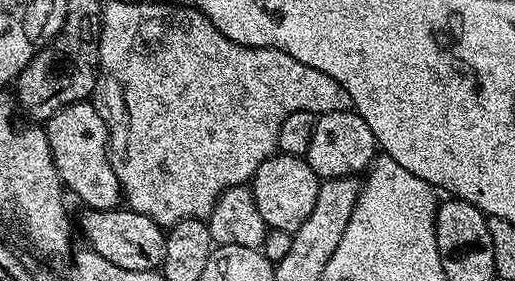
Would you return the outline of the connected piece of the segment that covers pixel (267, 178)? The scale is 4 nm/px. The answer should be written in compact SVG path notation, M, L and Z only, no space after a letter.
M274 154L266 158L263 166L255 170L251 187L255 194L255 206L259 206L259 215L263 217L266 229L287 230L293 233L303 226L303 222L315 207L315 198L319 195L321 180L311 170L308 160L300 156Z

